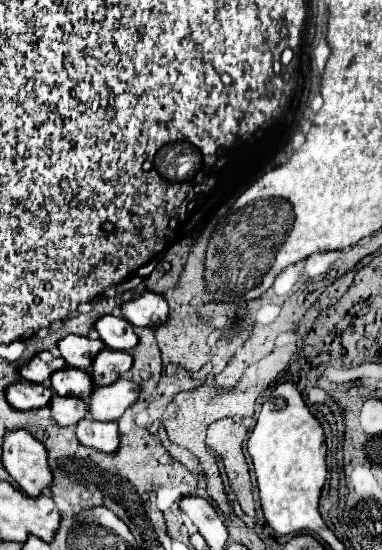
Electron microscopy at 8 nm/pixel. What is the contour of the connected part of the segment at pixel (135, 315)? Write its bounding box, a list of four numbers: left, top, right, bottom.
[121,292,169,326]

